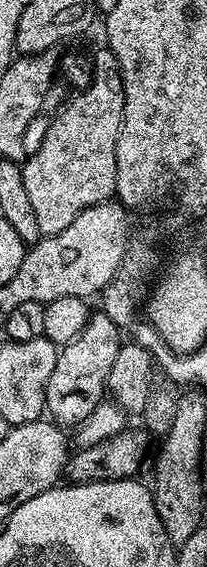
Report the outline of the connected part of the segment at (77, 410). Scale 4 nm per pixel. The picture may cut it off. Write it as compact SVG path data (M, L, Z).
M95 311L85 323L81 335L58 350L57 363L53 367L53 375L49 375L45 391L46 412L56 425L78 427L104 400L109 371L121 344L119 333L120 326L115 325L109 315Z

